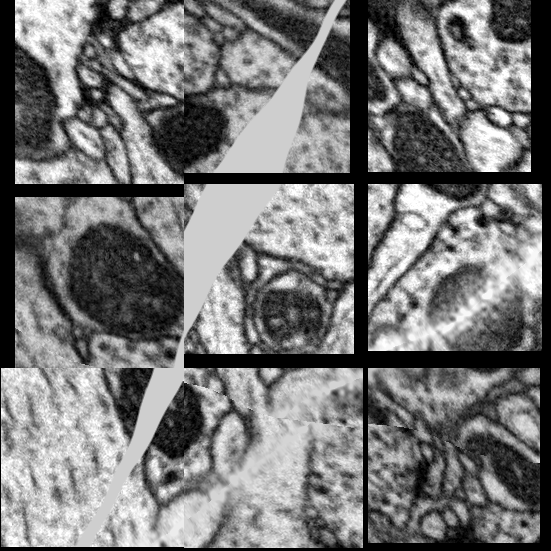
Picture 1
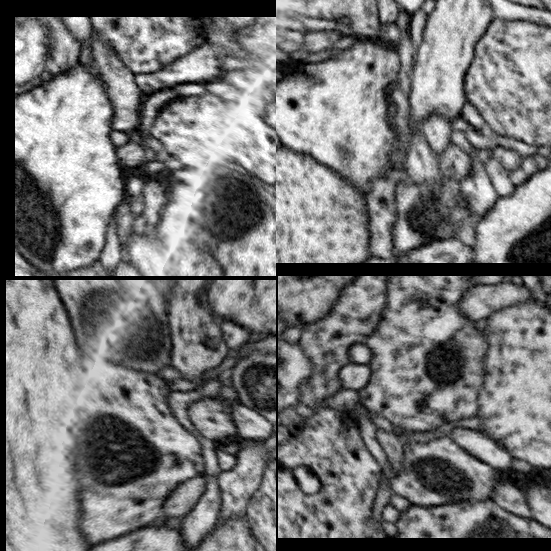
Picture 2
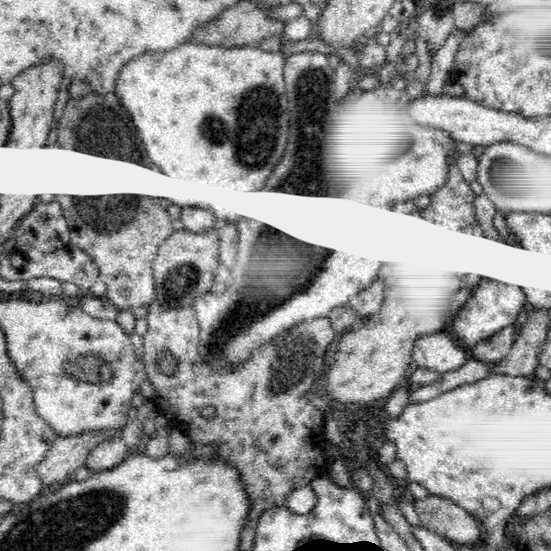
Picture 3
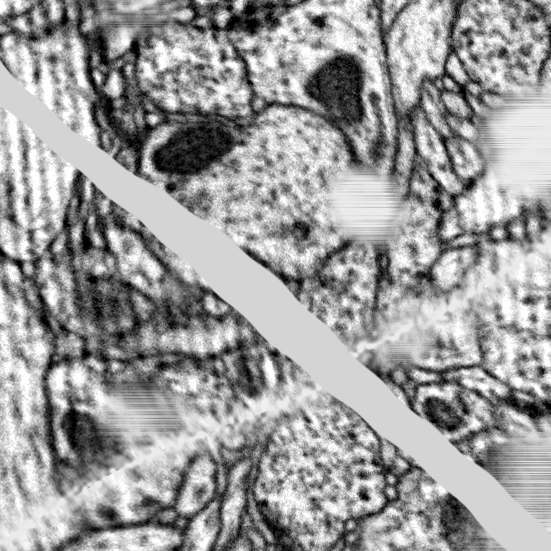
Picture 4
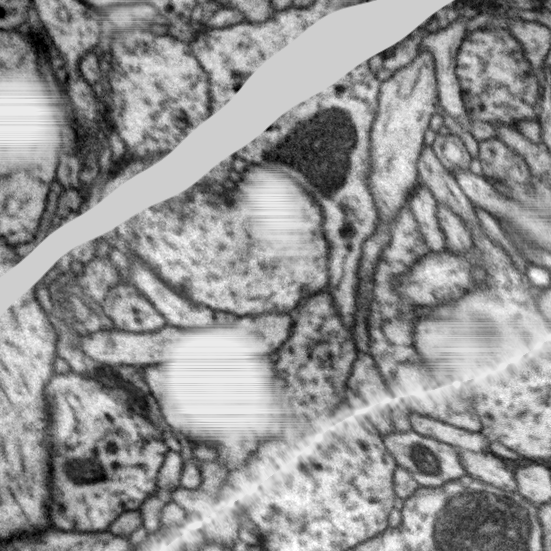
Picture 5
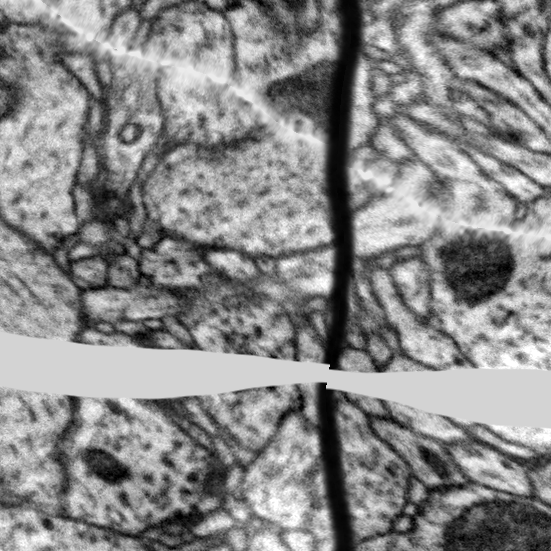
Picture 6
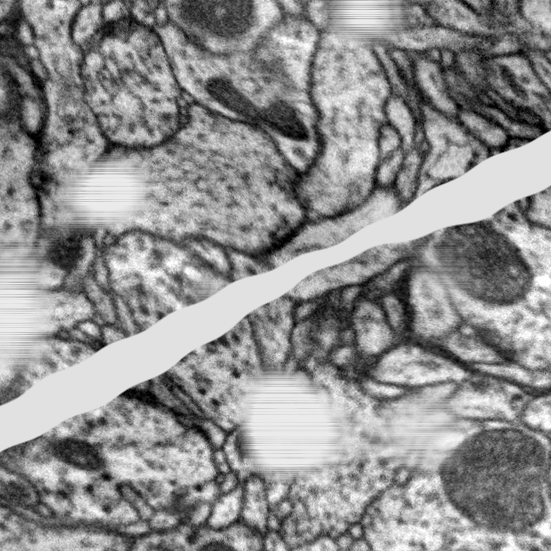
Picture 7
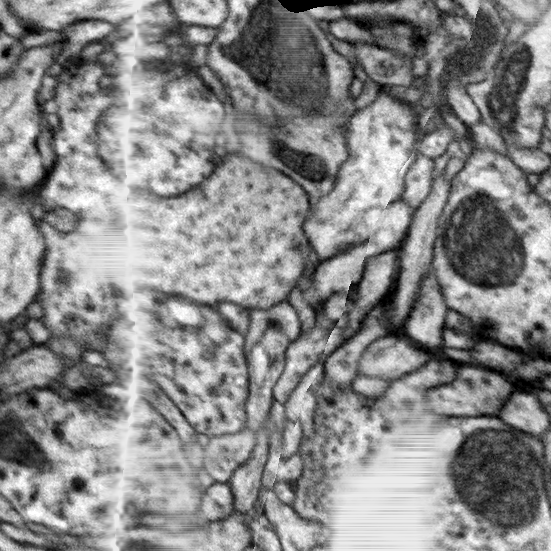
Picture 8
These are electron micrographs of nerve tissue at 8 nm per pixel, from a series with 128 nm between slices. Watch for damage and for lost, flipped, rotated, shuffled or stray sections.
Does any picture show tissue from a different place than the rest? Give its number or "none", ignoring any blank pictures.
3

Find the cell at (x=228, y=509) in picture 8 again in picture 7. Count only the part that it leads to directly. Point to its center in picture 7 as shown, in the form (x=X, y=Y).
(x=228, y=508)

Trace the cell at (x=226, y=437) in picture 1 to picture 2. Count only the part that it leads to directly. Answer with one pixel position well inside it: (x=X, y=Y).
(x=199, y=523)

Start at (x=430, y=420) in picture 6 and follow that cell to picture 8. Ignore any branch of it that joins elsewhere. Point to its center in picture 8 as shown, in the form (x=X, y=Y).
(x=392, y=357)

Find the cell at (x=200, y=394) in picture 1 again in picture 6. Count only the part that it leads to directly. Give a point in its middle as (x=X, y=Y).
(x=129, y=468)

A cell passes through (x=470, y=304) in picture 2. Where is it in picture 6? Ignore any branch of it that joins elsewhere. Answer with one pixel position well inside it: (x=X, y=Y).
(x=411, y=278)

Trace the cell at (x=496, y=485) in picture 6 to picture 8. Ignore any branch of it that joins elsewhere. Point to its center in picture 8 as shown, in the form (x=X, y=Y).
(x=476, y=392)

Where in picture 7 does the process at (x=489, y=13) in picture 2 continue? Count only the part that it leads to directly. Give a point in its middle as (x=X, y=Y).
(x=351, y=90)

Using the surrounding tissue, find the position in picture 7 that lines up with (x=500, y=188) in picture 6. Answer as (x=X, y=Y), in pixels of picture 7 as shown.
(x=475, y=135)

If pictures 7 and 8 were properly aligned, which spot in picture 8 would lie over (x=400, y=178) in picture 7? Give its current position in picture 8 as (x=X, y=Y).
(x=437, y=182)

